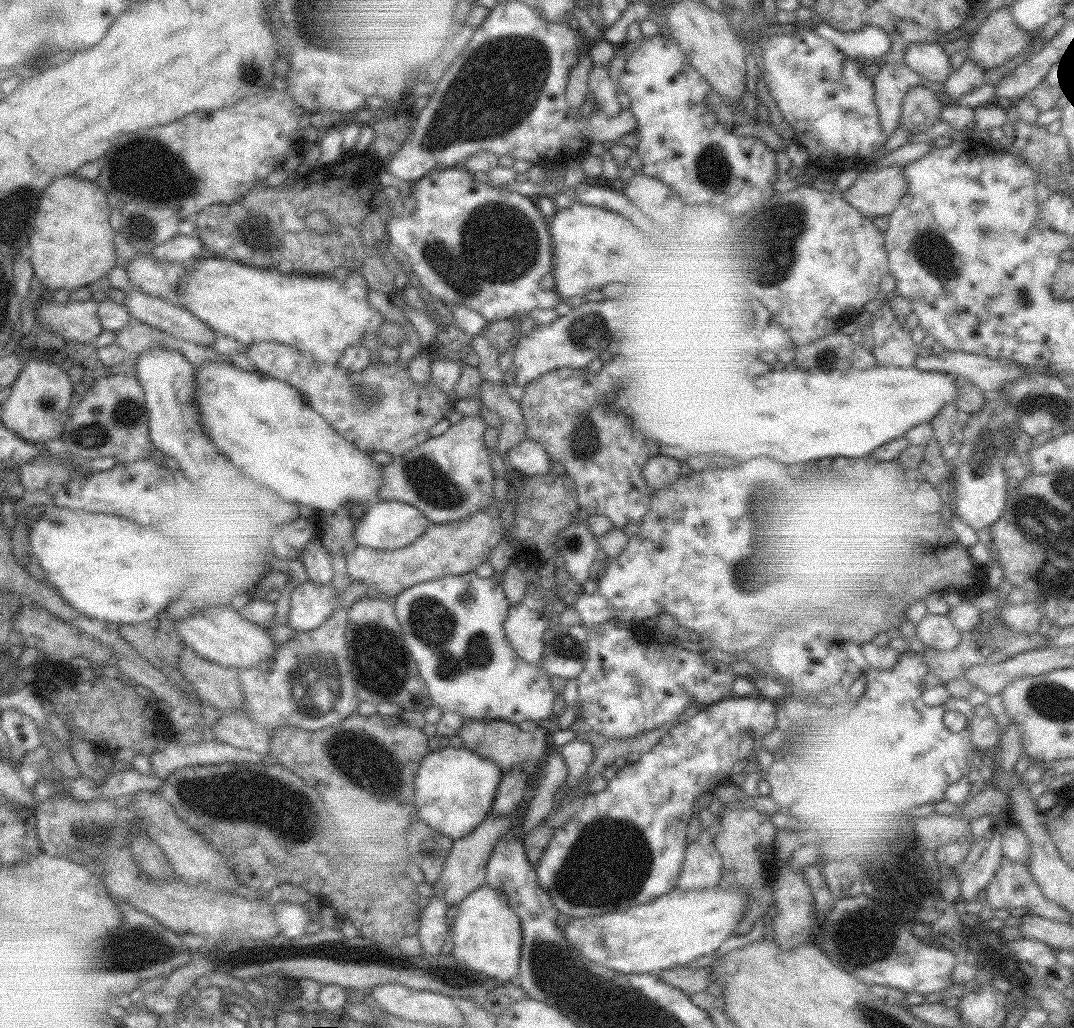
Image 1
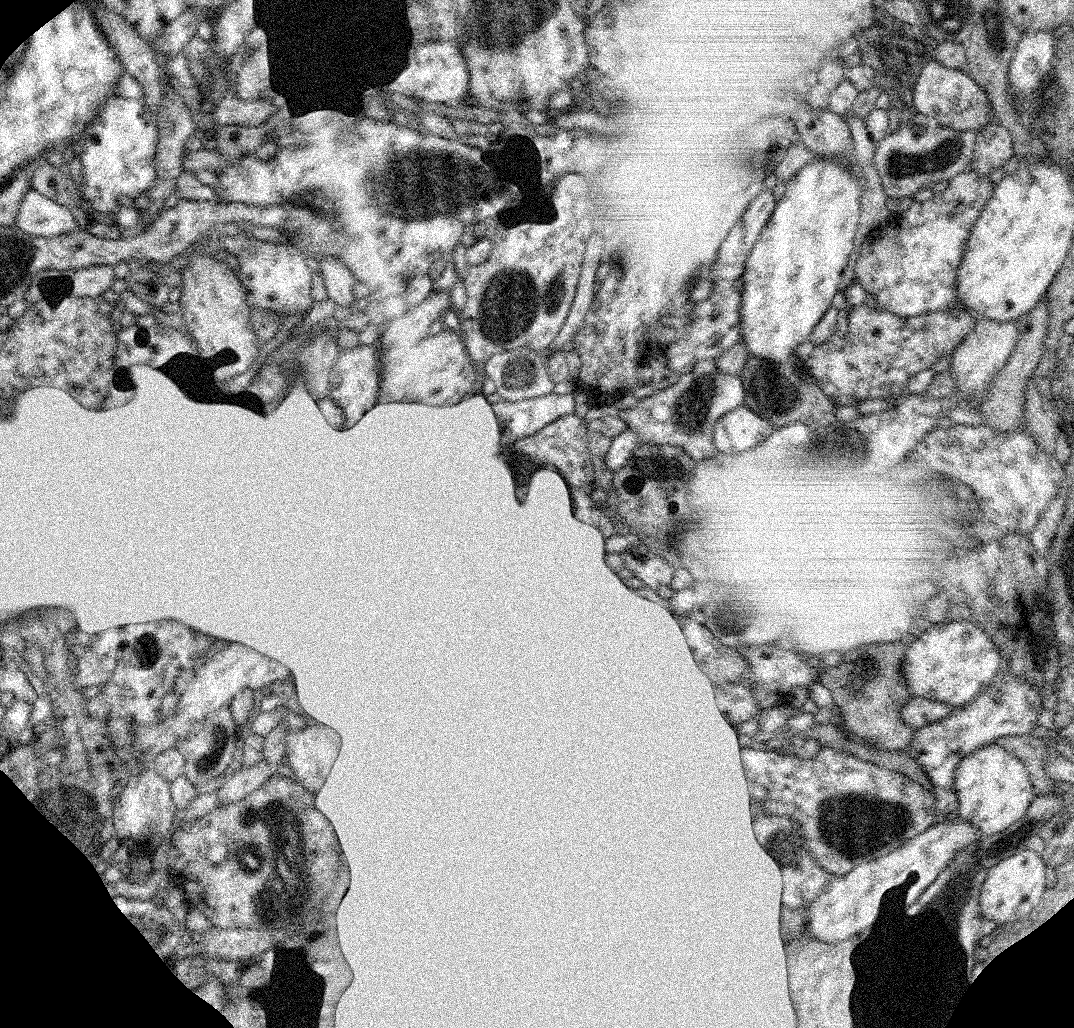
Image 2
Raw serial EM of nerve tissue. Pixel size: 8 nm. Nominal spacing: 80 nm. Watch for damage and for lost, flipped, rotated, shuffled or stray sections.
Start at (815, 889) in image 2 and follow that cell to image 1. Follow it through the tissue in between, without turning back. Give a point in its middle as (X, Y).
(701, 870)

